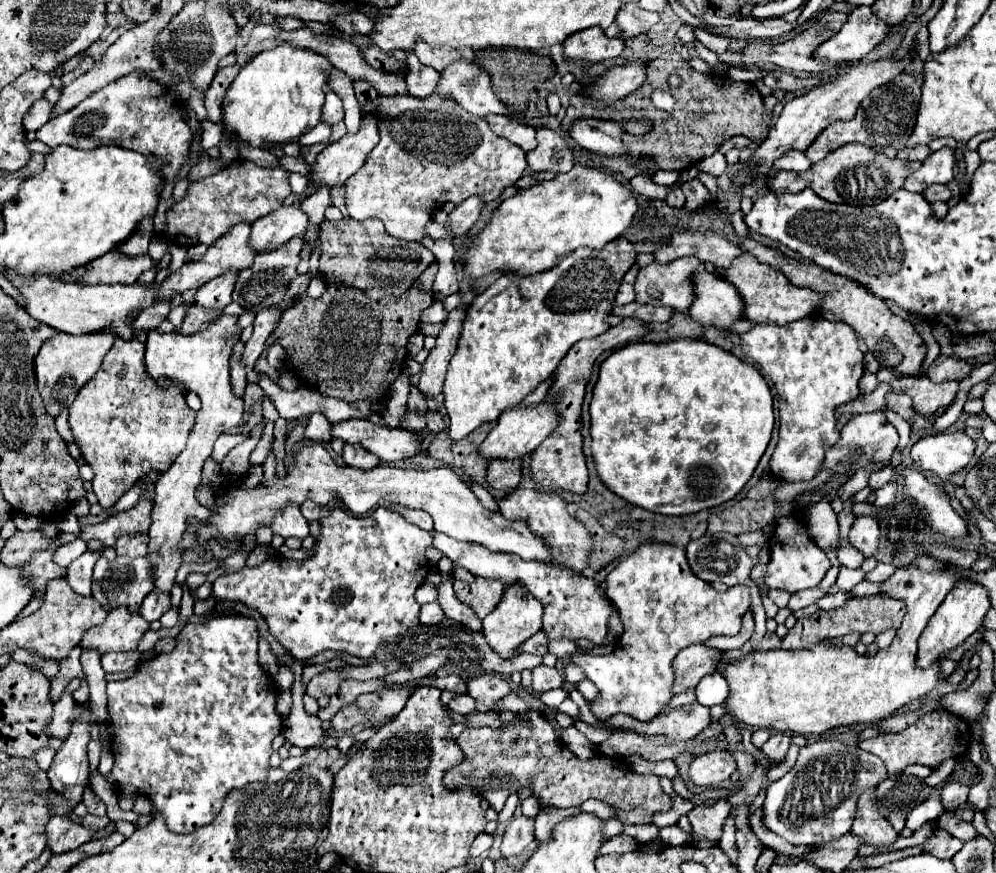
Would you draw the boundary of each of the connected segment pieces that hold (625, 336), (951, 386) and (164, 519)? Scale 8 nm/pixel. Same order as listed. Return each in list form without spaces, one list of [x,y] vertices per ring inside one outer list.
[[[624,317],[620,325],[610,327],[604,335],[576,343],[574,349],[568,351],[564,361],[560,361],[560,365],[556,369],[554,385],[548,391],[550,397],[556,397],[556,401],[560,401],[560,425],[558,425],[556,433],[552,433],[552,437],[548,437],[544,441],[544,445],[540,445],[540,449],[536,449],[532,453],[532,465],[530,465],[534,479],[540,487],[544,487],[544,489],[566,489],[566,491],[574,491],[574,493],[586,491],[588,469],[586,469],[586,459],[584,459],[584,453],[582,453],[580,405],[582,405],[582,399],[584,399],[584,387],[586,387],[590,373],[592,373],[592,365],[604,351],[624,347],[630,341],[640,341],[648,333],[650,333],[650,329],[644,321],[640,321],[636,317]]]
[[[926,375],[922,377],[904,377],[904,379],[894,379],[892,389],[894,391],[904,391],[912,397],[916,413],[930,417],[936,413],[940,407],[948,407],[956,393],[958,393],[958,381],[944,381],[944,383],[934,383]]]
[[[220,315],[210,327],[194,333],[194,335],[182,335],[182,333],[160,333],[160,331],[150,331],[148,333],[148,341],[146,341],[146,371],[152,375],[152,379],[160,379],[160,377],[170,377],[170,379],[178,379],[180,383],[186,385],[188,391],[194,391],[200,401],[202,401],[202,409],[196,413],[196,423],[194,429],[188,437],[188,445],[186,449],[178,455],[178,459],[172,463],[172,467],[168,471],[164,471],[160,475],[160,479],[156,481],[156,509],[152,511],[152,529],[150,529],[150,545],[148,545],[148,553],[152,553],[152,549],[160,549],[160,557],[156,559],[156,587],[160,591],[170,591],[176,579],[176,571],[178,567],[184,563],[184,551],[178,549],[182,535],[186,531],[186,519],[188,517],[198,517],[200,521],[206,521],[210,517],[210,509],[206,509],[204,505],[198,503],[196,499],[196,487],[202,479],[202,465],[204,461],[210,457],[212,453],[212,445],[216,441],[216,437],[220,433],[230,431],[232,427],[240,425],[242,421],[242,413],[244,413],[244,401],[240,397],[236,397],[232,393],[232,383],[230,383],[230,355],[234,345],[240,341],[240,327],[238,327],[238,317],[236,315]]]

